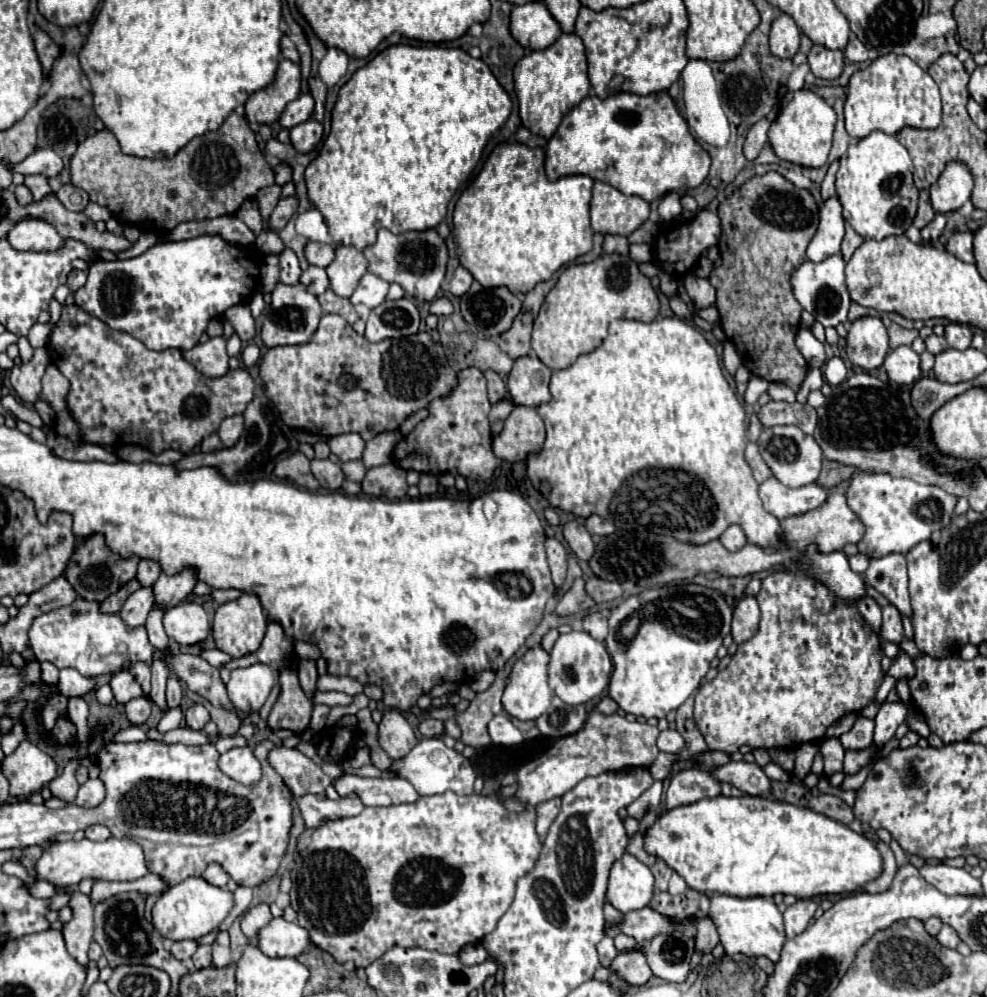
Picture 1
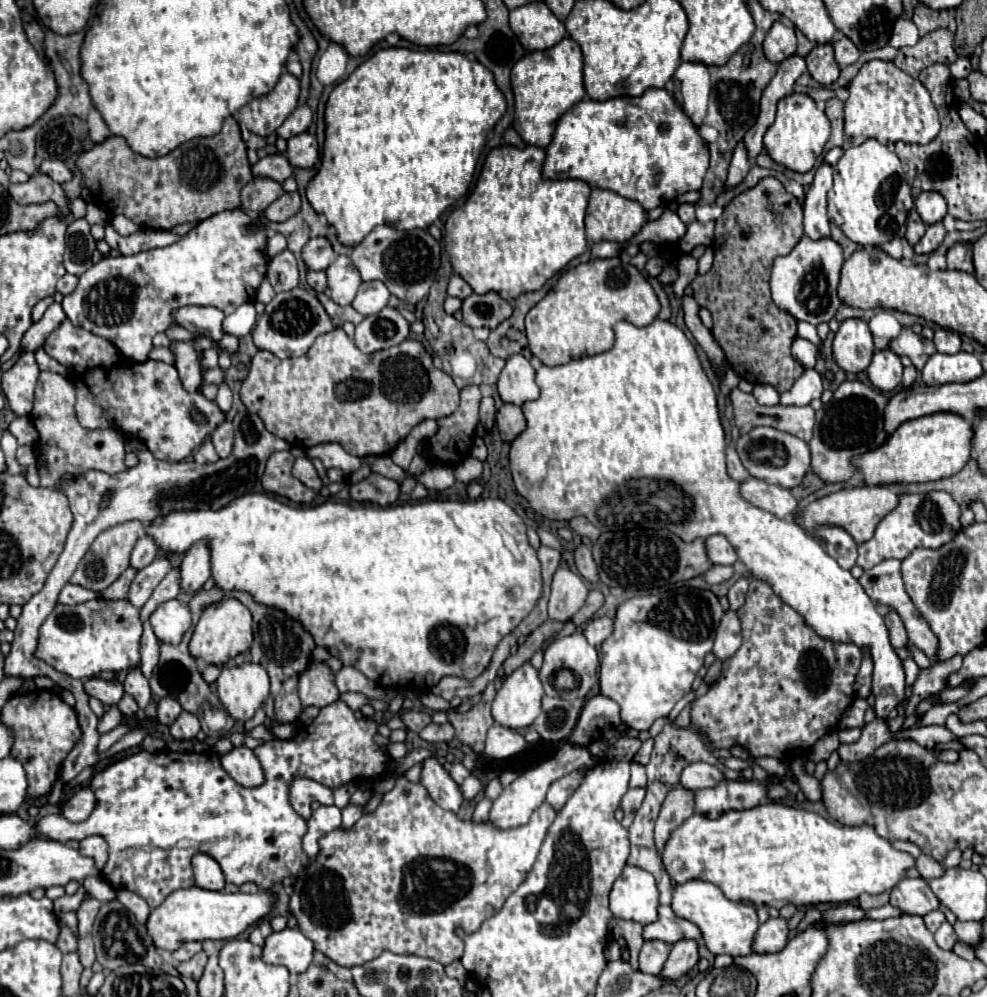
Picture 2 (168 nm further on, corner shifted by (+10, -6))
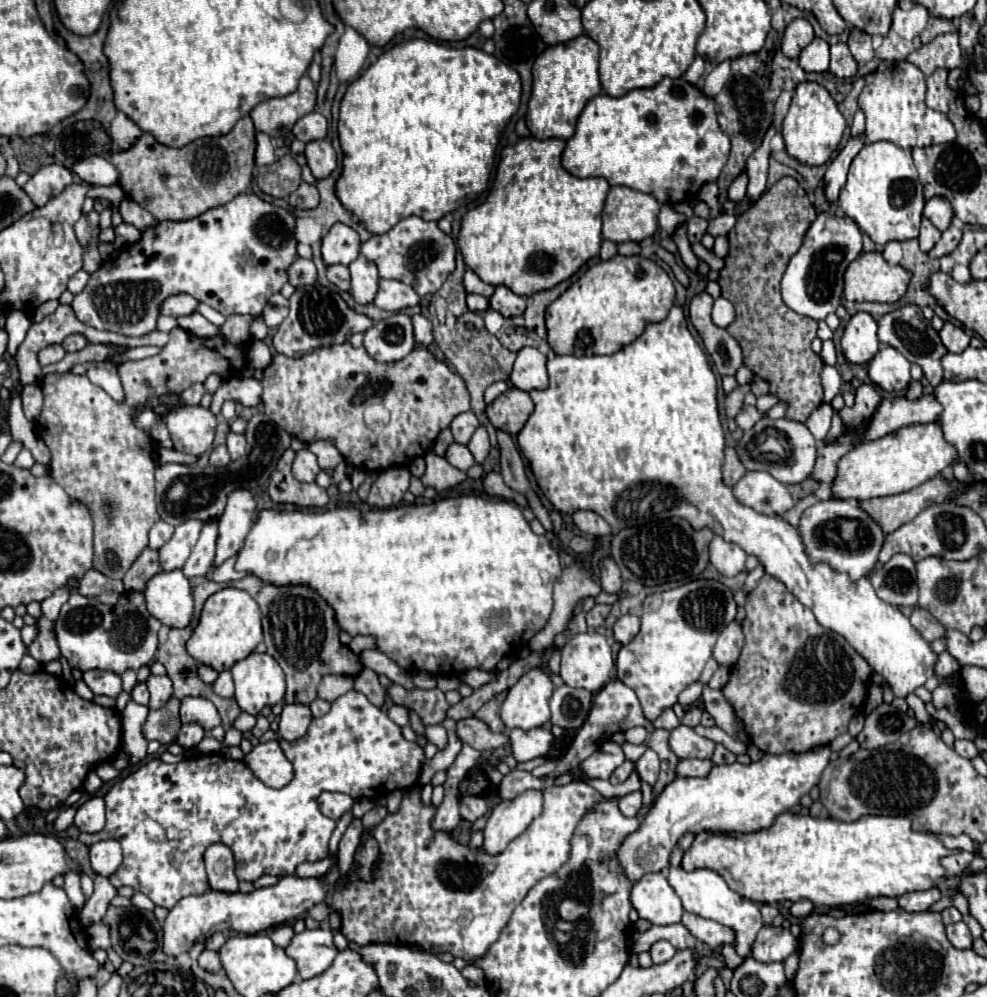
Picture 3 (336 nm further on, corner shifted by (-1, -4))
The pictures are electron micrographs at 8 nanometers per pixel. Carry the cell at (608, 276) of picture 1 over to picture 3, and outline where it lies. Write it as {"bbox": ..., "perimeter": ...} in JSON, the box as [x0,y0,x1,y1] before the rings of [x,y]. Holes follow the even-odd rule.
{"bbox":[546,255,676,355],"perimeter":[[[614,255],[610,261],[600,261],[592,265],[576,283],[572,283],[558,297],[558,301],[554,301],[546,309],[548,343],[558,355],[612,355],[618,349],[632,343],[636,337],[640,337],[650,323],[664,321],[674,305],[674,299],[676,293],[672,279],[658,263],[654,263],[652,259],[644,259],[640,255]]]}

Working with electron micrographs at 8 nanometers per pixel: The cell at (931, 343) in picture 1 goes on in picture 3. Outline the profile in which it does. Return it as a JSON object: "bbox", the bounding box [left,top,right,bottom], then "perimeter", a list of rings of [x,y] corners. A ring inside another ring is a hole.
{"bbox":[878,305,946,387],"perimeter":[[[904,305],[882,315],[878,319],[878,339],[898,349],[910,363],[918,363],[924,371],[924,377],[930,381],[932,387],[936,387],[942,381],[940,359],[946,355],[946,347],[942,345],[938,331],[932,327],[932,323],[924,319],[922,309],[918,305]]]}

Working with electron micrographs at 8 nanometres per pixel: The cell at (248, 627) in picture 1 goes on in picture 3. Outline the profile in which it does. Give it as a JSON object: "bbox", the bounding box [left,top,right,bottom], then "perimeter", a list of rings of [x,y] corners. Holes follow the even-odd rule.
{"bbox":[186,587,262,673],"perimeter":[[[226,587],[206,599],[200,613],[200,621],[194,627],[190,641],[186,641],[186,651],[198,663],[204,663],[220,673],[228,671],[234,663],[246,659],[260,641],[262,641],[262,625],[258,603],[246,591]]]}

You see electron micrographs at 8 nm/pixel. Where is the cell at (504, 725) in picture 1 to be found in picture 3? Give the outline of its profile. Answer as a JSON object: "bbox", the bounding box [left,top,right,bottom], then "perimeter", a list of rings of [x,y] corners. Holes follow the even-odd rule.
{"bbox":[508,727,554,761],"perimeter":[[[536,727],[530,731],[510,729],[508,735],[512,743],[512,755],[518,761],[530,761],[530,759],[546,755],[554,741],[554,735],[544,727]]]}

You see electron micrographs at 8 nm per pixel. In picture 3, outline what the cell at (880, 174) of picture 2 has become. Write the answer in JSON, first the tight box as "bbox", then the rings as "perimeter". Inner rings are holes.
{"bbox":[838,141,924,245],"perimeter":[[[890,141],[866,143],[850,165],[848,181],[838,197],[838,209],[846,217],[854,219],[878,245],[918,237],[924,197],[912,155]]]}

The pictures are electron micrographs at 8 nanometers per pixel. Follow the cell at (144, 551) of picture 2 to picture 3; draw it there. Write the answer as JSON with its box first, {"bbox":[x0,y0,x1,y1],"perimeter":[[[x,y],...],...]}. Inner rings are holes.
{"bbox":[150,519,174,549],"perimeter":[[[158,519],[150,529],[150,549],[160,549],[174,533],[174,527],[162,519]]]}

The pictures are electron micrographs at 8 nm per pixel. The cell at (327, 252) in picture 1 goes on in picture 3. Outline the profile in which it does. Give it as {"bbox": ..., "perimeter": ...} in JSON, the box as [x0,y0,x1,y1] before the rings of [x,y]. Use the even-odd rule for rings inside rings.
{"bbox":[322,223,360,265],"perimeter":[[[334,223],[332,229],[322,239],[322,257],[326,265],[334,263],[350,265],[358,255],[360,255],[358,233],[344,223]]]}

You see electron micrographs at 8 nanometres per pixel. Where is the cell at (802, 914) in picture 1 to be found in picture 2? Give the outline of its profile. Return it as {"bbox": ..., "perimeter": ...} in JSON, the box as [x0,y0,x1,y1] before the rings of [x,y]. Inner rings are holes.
{"bbox":[753,917,789,953],"perimeter":[[[783,917],[769,919],[759,927],[753,947],[757,953],[775,953],[787,945],[787,937],[789,937],[787,919]]]}

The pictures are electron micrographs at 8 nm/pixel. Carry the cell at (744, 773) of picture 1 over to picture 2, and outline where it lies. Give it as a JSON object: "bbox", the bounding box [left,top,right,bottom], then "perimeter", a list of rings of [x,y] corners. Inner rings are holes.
{"bbox":[681,763,725,791],"perimeter":[[[691,763],[681,773],[681,785],[687,789],[693,789],[693,791],[715,787],[723,779],[725,779],[723,771],[709,763]]]}

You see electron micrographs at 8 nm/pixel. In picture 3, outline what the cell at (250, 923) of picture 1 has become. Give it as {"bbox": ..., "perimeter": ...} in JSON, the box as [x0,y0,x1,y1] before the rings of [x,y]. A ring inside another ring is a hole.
{"bbox":[270,925,294,949],"perimeter":[[[290,925],[274,927],[272,933],[270,933],[270,939],[274,941],[274,945],[278,945],[278,947],[282,947],[282,949],[292,941],[292,937],[294,937],[294,931],[292,931]]]}

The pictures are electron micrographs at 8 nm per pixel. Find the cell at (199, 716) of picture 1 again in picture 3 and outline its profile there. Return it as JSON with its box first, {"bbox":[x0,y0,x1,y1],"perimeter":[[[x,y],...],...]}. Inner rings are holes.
{"bbox":[176,723,206,749],"perimeter":[[[196,723],[182,725],[176,743],[182,745],[184,749],[192,749],[192,747],[196,747],[196,745],[204,739],[204,735],[206,735],[206,731],[204,731],[200,725],[196,725]]]}

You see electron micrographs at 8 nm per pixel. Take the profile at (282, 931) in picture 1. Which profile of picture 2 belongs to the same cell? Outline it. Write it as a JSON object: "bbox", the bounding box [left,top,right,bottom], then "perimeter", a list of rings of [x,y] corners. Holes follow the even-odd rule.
{"bbox":[261,929,313,975],"perimeter":[[[299,929],[273,931],[265,939],[261,959],[271,965],[283,965],[293,975],[297,975],[311,965],[313,943]]]}

